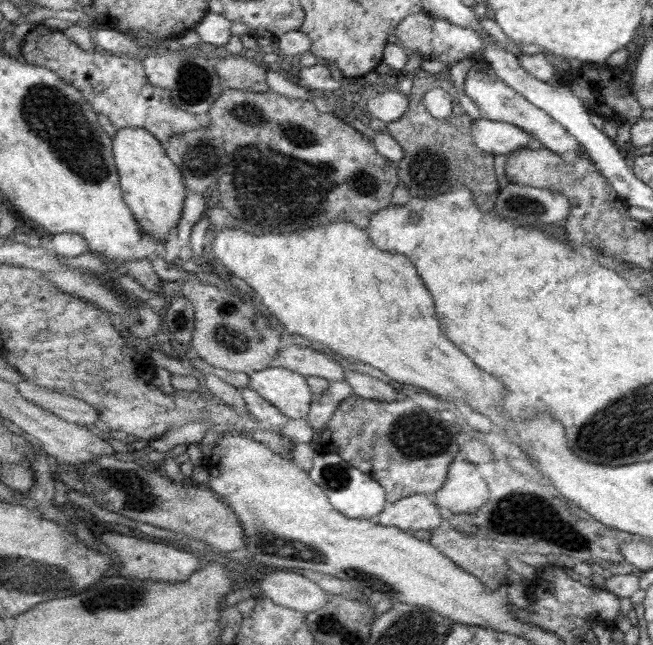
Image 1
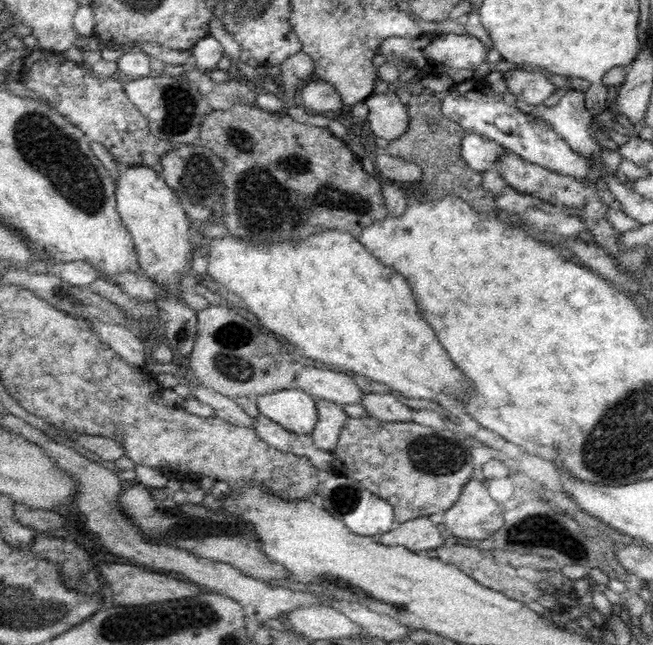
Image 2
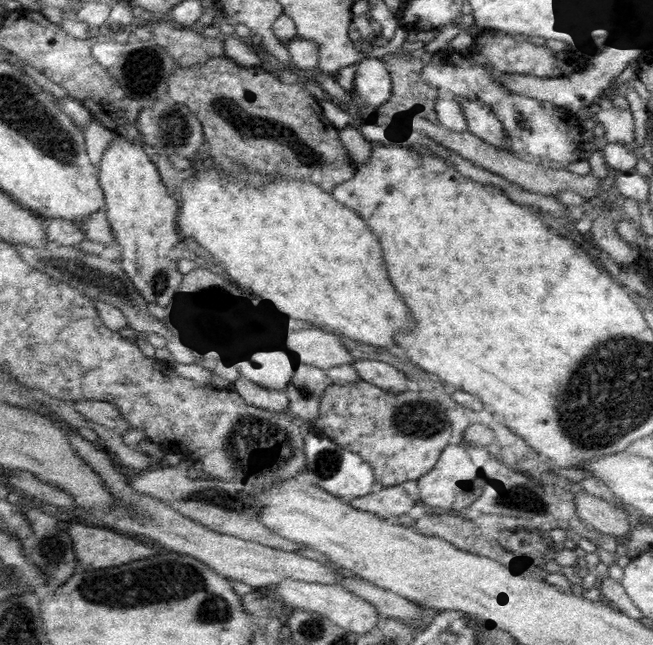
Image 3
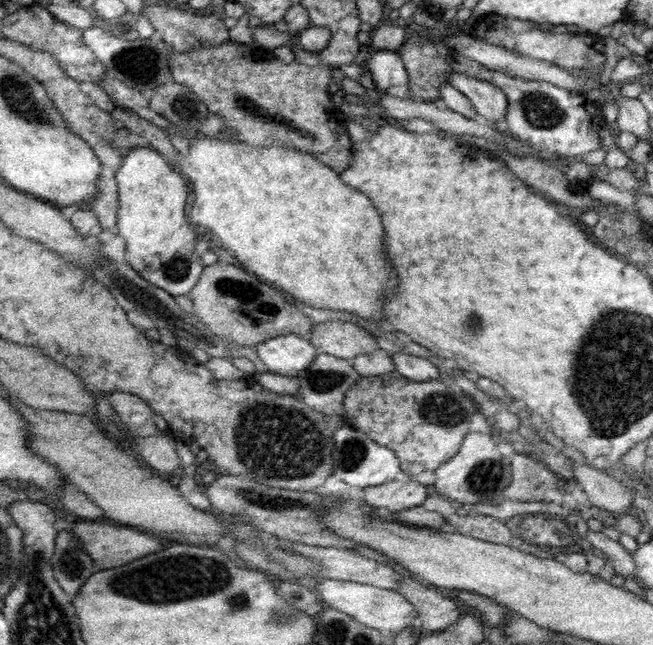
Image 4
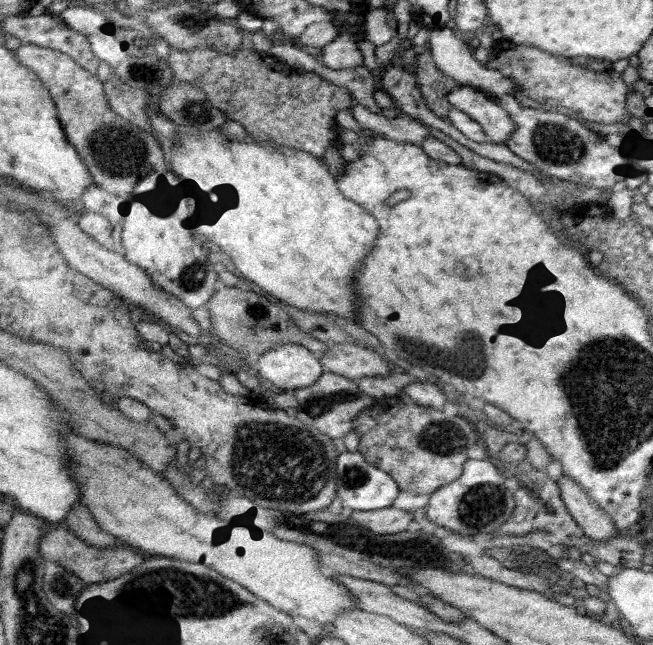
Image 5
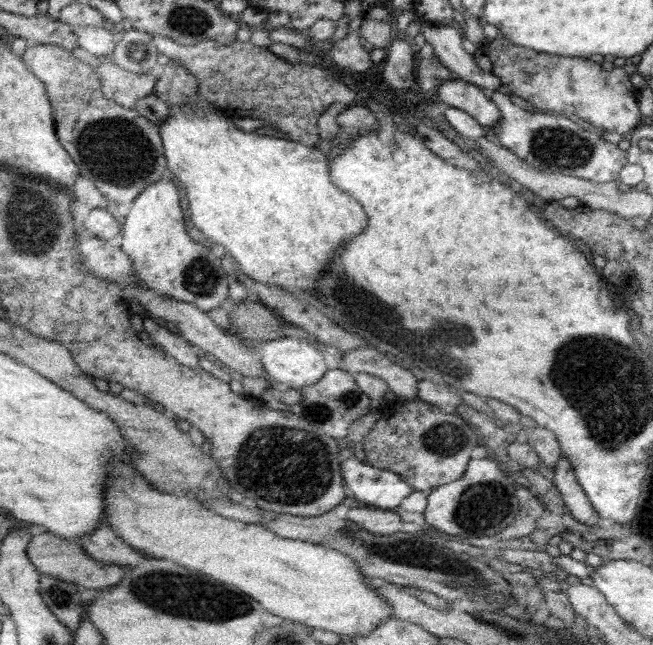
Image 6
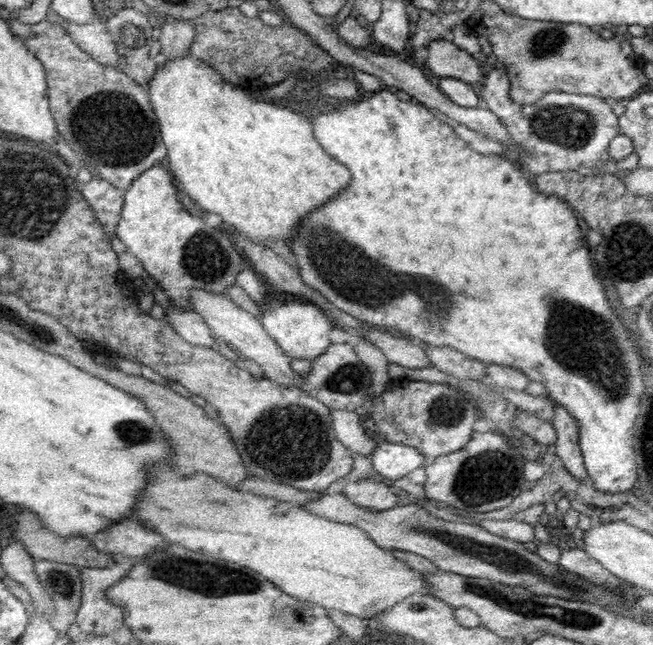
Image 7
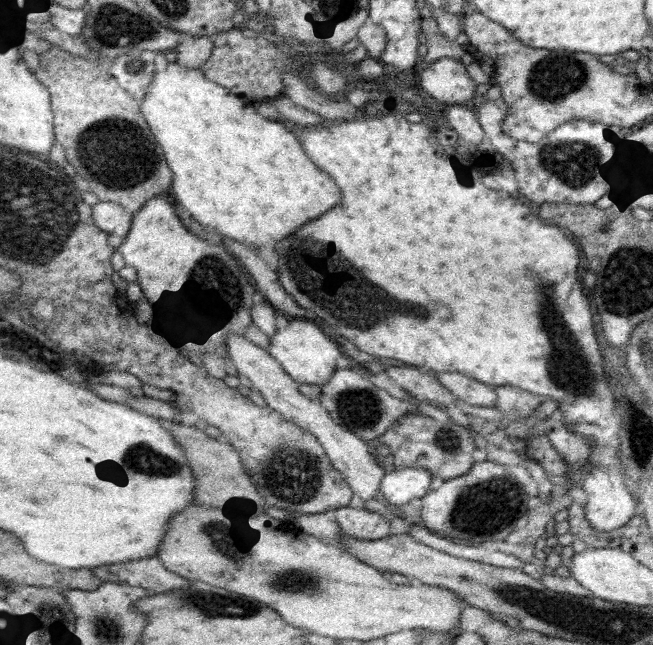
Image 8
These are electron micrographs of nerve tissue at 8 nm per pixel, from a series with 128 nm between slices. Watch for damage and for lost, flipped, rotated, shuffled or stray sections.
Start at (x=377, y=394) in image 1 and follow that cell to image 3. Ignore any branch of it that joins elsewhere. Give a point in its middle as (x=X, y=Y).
(x=384, y=375)

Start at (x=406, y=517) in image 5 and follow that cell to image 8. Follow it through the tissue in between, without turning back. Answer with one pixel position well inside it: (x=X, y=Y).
(x=360, y=524)

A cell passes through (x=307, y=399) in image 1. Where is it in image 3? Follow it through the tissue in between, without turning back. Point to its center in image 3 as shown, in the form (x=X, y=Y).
(x=273, y=368)

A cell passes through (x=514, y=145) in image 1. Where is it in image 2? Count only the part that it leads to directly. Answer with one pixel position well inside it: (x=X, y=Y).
(x=482, y=154)

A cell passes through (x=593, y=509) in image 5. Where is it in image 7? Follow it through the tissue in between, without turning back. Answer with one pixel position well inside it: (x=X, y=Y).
(x=566, y=443)

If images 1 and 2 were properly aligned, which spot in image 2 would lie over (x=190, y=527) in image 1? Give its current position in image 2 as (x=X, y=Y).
(x=200, y=555)

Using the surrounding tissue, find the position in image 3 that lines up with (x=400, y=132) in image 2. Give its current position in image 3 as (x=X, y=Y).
(x=378, y=96)

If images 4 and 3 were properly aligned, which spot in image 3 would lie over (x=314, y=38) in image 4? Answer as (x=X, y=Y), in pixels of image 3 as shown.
(x=304, y=46)

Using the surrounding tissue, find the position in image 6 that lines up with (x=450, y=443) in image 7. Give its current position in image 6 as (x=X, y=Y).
(x=449, y=471)

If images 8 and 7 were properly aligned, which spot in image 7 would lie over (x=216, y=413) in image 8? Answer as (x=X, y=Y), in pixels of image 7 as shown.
(x=216, y=388)

